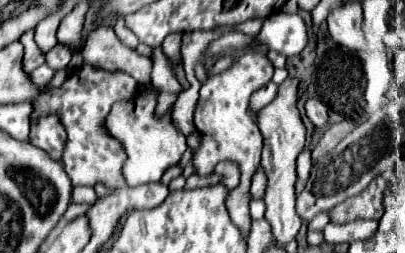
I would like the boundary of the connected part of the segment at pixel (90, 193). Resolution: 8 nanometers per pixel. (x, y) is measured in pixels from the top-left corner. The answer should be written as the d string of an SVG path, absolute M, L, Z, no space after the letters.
M76 186L72 192L74 192L72 194L72 202L76 202L76 204L90 204L90 206L94 206L96 200L98 200L94 188L90 188L90 186Z

